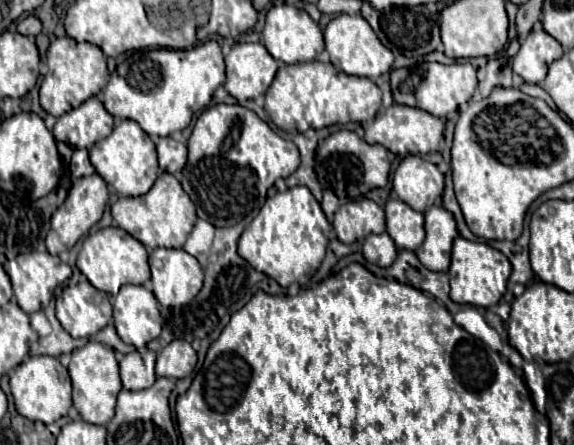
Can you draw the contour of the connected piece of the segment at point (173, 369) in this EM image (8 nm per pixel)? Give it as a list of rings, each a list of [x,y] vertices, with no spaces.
[[[174,339],[156,355],[156,377],[182,379],[196,367],[196,351],[188,341]]]

